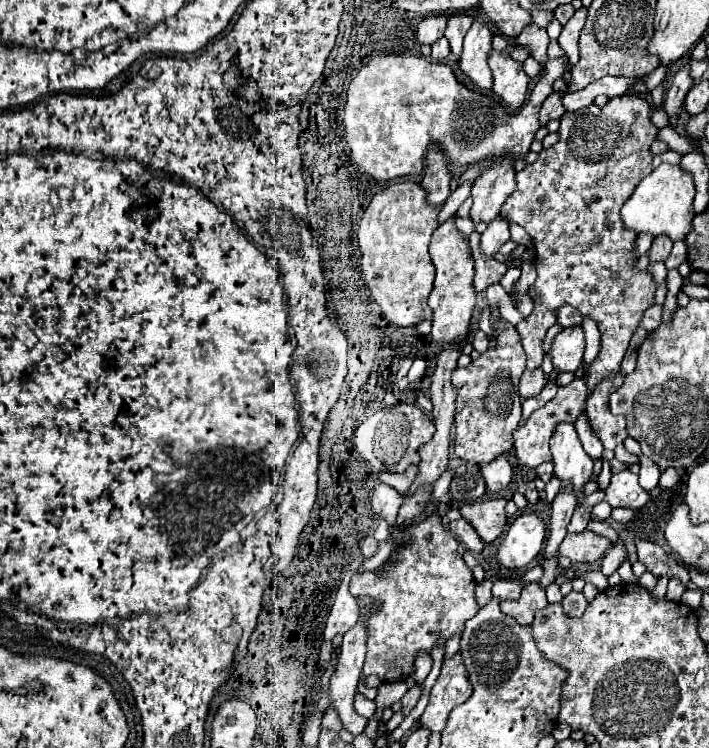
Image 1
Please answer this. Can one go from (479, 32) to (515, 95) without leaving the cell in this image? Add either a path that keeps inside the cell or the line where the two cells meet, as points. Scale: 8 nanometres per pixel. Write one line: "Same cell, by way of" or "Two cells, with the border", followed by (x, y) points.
Two cells, with the border (493, 94), (492, 87), (494, 84), (494, 80), (492, 70), (488, 65), (488, 59), (490, 53), (494, 50)

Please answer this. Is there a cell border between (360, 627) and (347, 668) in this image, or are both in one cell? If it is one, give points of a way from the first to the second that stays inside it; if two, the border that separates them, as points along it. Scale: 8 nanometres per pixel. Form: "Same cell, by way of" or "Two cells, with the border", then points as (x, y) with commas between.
Same cell, by way of (354, 651)

